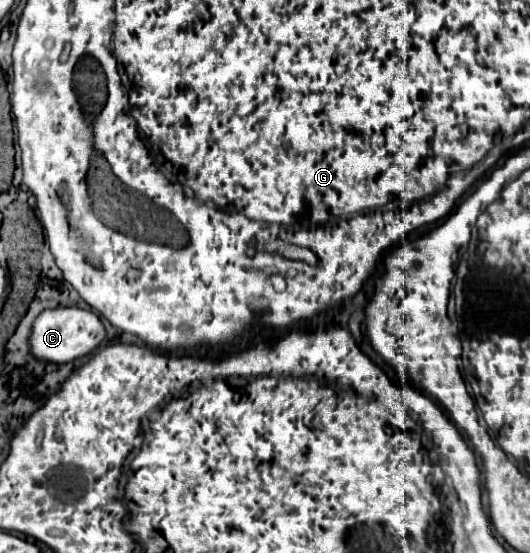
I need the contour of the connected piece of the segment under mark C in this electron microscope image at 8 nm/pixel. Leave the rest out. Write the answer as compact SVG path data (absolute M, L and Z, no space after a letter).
M54 308L54 310L44 310L34 320L28 344L30 344L30 354L36 360L66 364L70 360L90 354L104 340L104 336L106 336L104 326L94 312L82 308Z

